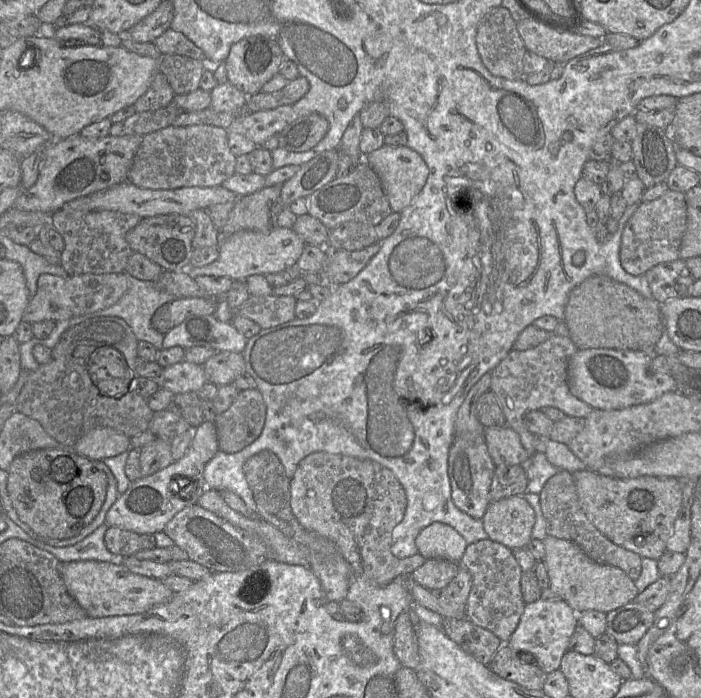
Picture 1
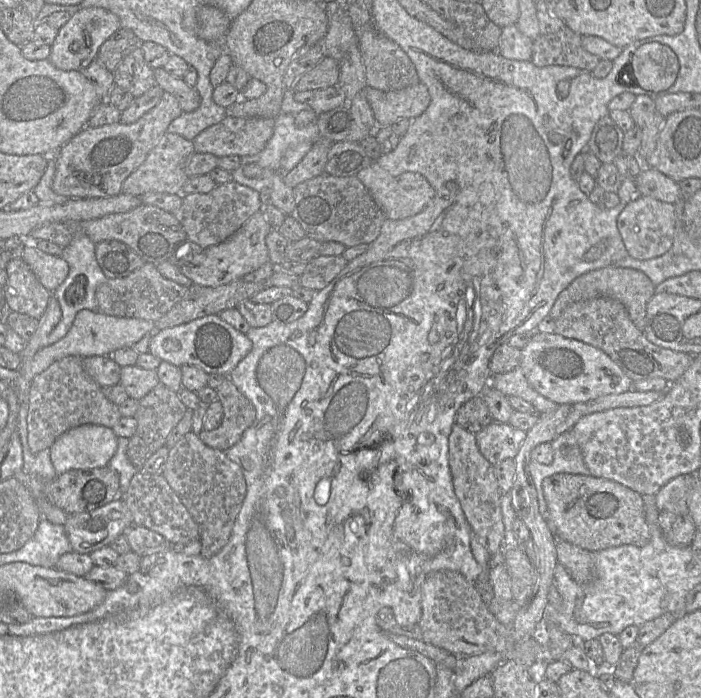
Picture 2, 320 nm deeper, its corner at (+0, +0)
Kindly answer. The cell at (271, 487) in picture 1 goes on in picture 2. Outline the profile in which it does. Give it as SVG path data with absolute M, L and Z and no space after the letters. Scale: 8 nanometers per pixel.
M189 432L170 448L162 475L175 491L197 523L200 532L200 555L210 558L217 554L229 541L232 529L246 495L246 481L241 467L230 460L224 451L207 446L199 435Z

